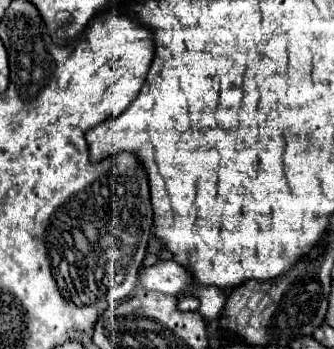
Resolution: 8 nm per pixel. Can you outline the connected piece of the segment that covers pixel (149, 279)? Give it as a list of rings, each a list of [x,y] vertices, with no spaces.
[[[158,261],[154,267],[140,273],[140,285],[150,291],[176,295],[190,287],[190,273],[186,273],[176,261]]]

